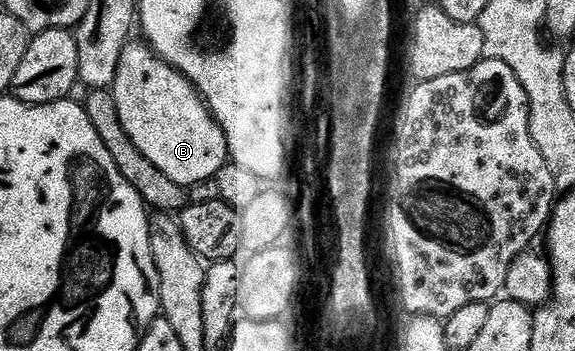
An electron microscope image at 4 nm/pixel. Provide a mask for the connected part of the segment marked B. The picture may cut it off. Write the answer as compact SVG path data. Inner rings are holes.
M123 65L116 69L116 81L112 88L112 98L120 125L124 133L140 149L140 153L158 170L159 176L176 181L187 189L213 180L221 167L228 162L226 138L222 132L222 126L214 120L210 114L210 108L206 106L201 95L181 77L174 79L146 79L142 71L129 71L129 66Z

